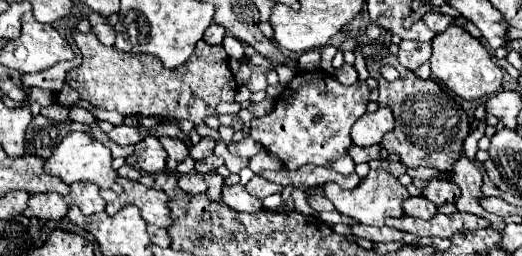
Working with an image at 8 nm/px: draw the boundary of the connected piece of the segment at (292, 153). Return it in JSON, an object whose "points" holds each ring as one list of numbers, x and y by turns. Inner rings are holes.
{"points":[[299,71,279,99,275,99,273,109,249,123,251,137,267,151,277,155,287,169,313,163,335,169,341,175,349,175,353,173,355,163,347,155,345,147,351,145,349,131,353,123,367,111,367,103,369,87,365,81,345,87,327,71],[315,117,321,117,321,121,313,123]]}

